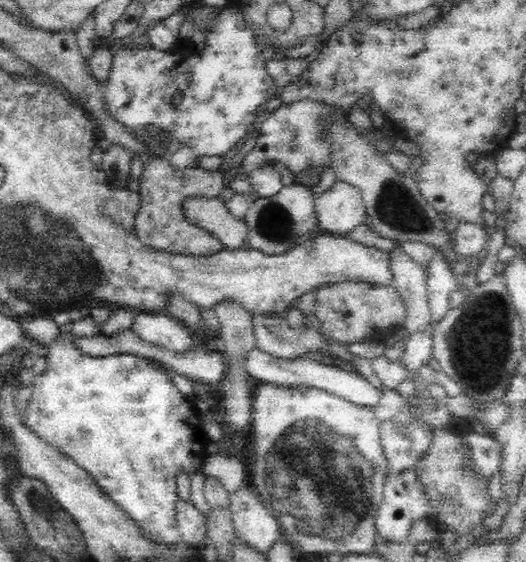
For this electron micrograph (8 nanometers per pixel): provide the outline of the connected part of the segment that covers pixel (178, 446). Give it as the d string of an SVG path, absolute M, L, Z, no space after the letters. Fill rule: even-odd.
M55 343L47 347L47 365L45 369L36 374L31 382L33 392L30 400L28 400L25 412L27 422L32 429L38 432L38 435L46 441L58 446L62 451L66 451L74 460L86 469L88 473L94 477L96 484L102 488L102 492L114 502L114 506L129 520L137 534L148 542L158 542L176 545L183 542L182 531L175 519L174 507L172 499L176 496L175 476L178 472L187 472L188 474L198 470L198 466L202 464L202 460L207 455L205 445L211 439L208 438L196 424L197 417L200 415L192 409L192 406L182 405L179 400L179 392L174 386L174 380L170 376L170 372L164 365L150 361L144 357L136 357L128 353L112 354L106 357L82 356L77 350L65 349L62 344Z

